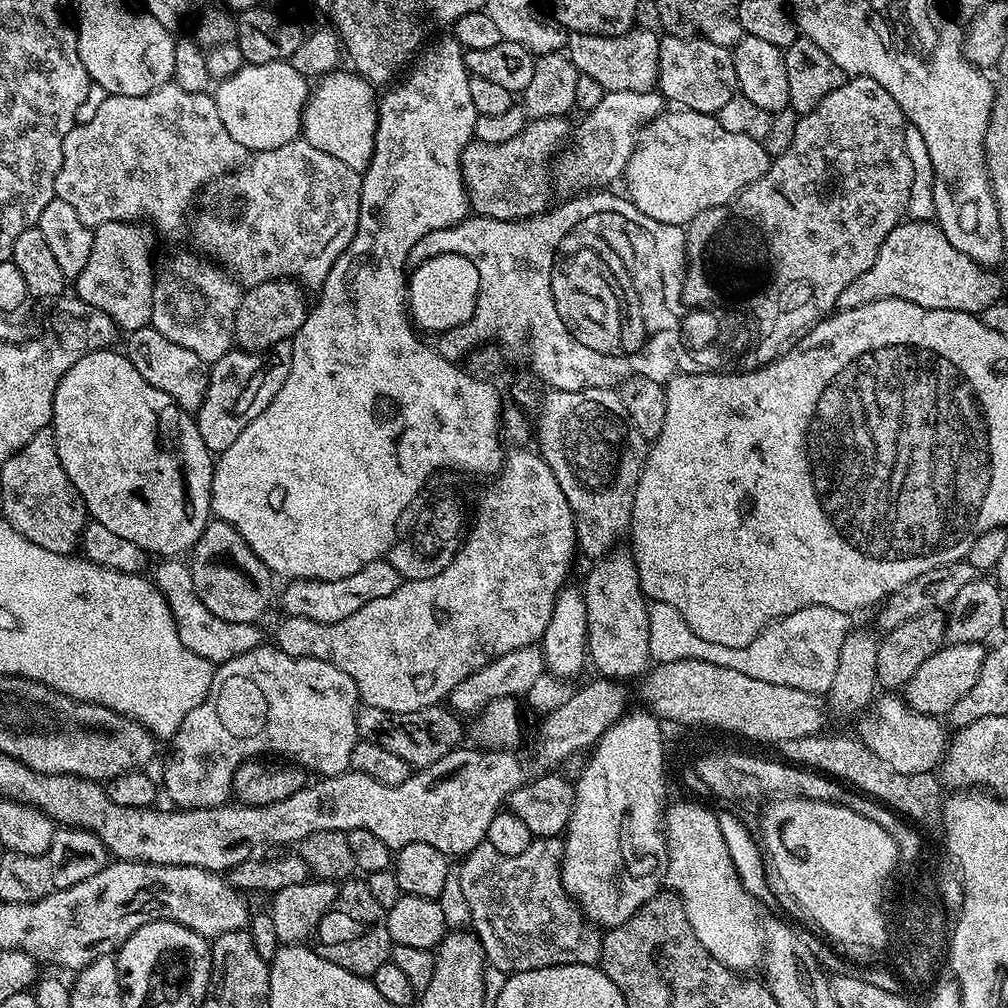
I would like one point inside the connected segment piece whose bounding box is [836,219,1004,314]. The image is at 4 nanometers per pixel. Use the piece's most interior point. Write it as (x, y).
(917, 264)

